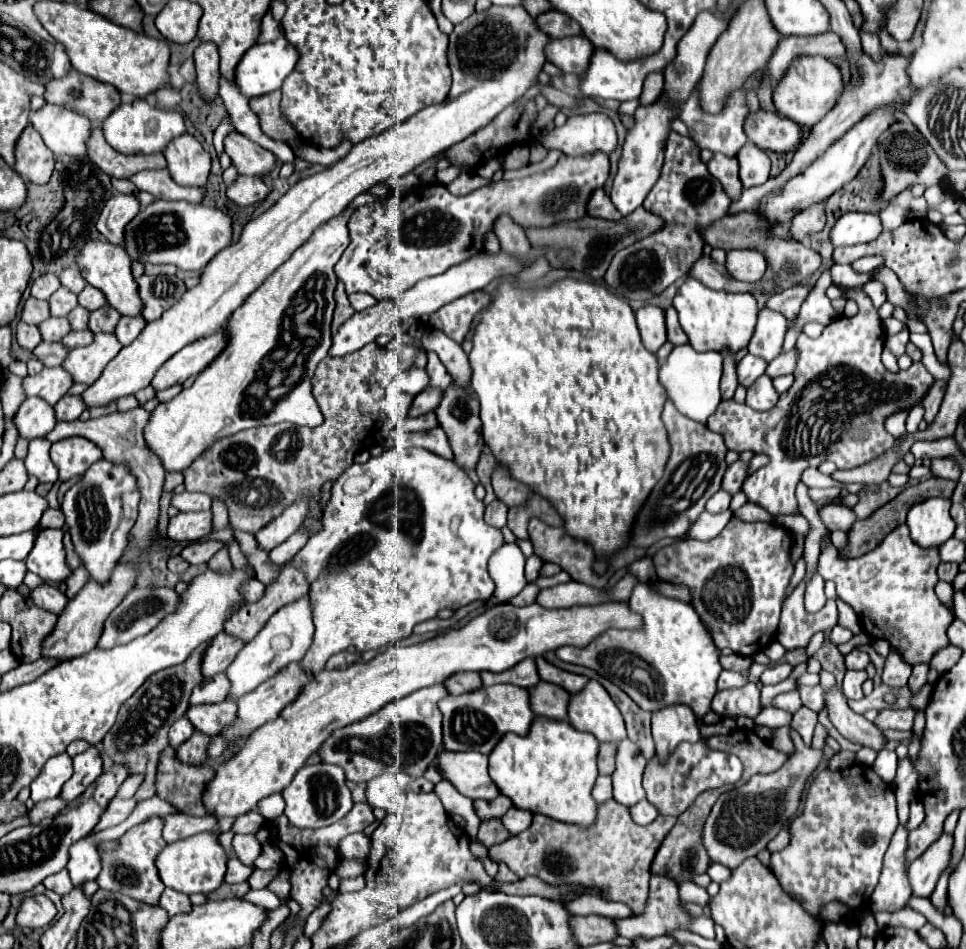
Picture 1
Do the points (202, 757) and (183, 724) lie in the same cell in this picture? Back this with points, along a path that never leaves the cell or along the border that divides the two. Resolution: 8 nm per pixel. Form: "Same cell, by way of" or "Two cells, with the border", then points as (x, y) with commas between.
Two cells, with the border (175, 750), (180, 745), (182, 745), (182, 743), (188, 741), (189, 738), (192, 738), (192, 735), (195, 733), (195, 731)

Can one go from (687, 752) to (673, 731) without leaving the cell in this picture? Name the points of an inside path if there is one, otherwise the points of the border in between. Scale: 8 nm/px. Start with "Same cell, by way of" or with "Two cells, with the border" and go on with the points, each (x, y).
Two cells, with the border (654, 756), (662, 765), (665, 765), (665, 762), (668, 762), (670, 755), (678, 748), (680, 743), (698, 742), (703, 738)

